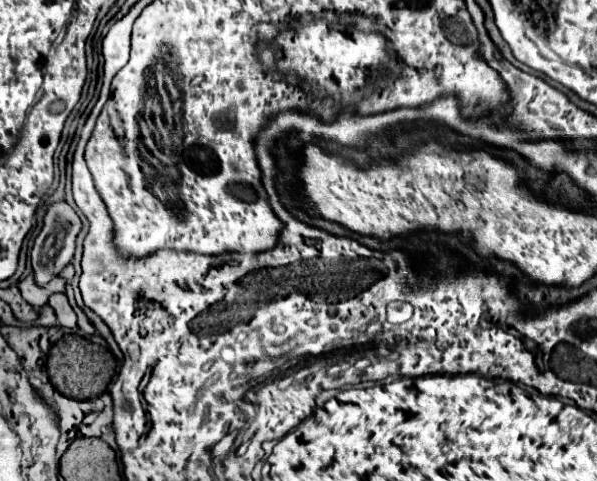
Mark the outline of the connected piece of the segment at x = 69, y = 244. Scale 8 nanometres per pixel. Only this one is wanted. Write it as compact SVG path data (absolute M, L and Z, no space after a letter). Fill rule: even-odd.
M59 201L47 209L47 213L43 217L43 227L37 233L33 249L31 249L31 265L33 265L35 285L45 287L71 263L71 259L75 255L75 239L77 239L79 231L81 231L81 219L69 203Z

